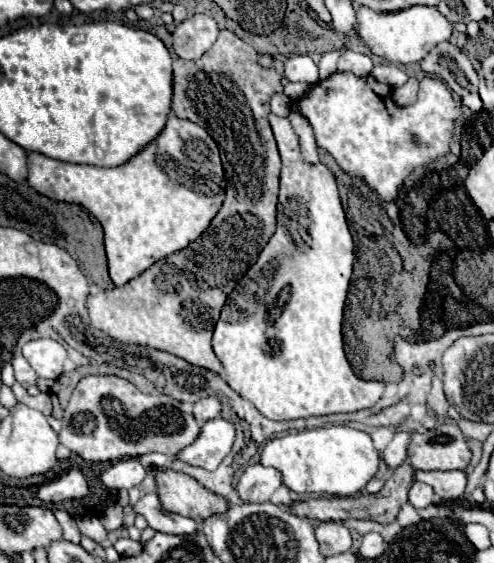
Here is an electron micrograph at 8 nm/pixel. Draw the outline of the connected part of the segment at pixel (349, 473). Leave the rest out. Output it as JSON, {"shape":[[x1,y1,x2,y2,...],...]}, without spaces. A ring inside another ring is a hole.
{"shape":[[345,424,327,428,313,428,291,432,273,438,261,450,259,464,273,466,281,472,281,482,297,494,327,494,327,496,355,496,377,472,381,462,379,452,367,432]]}

